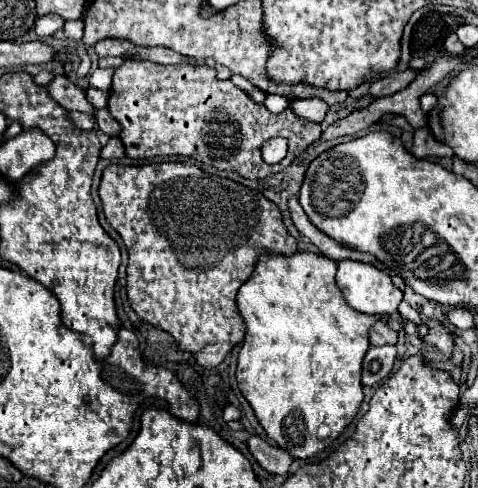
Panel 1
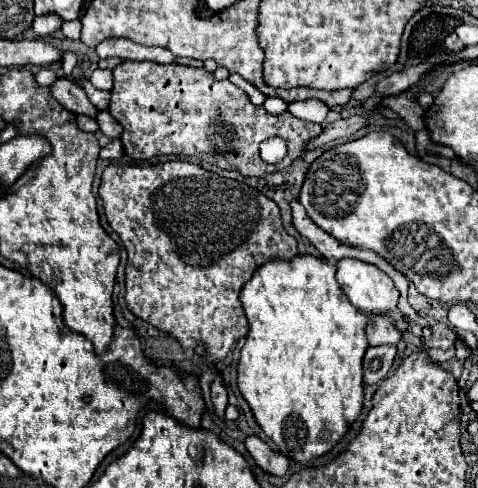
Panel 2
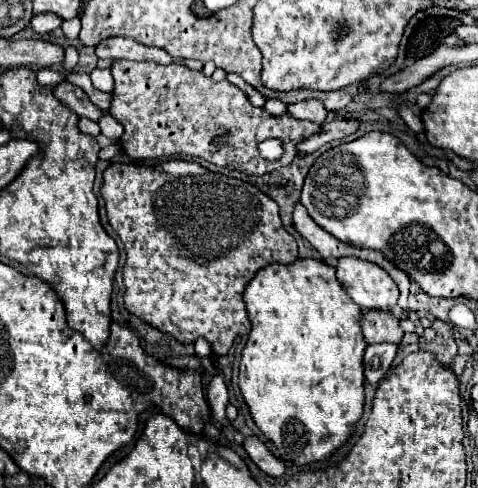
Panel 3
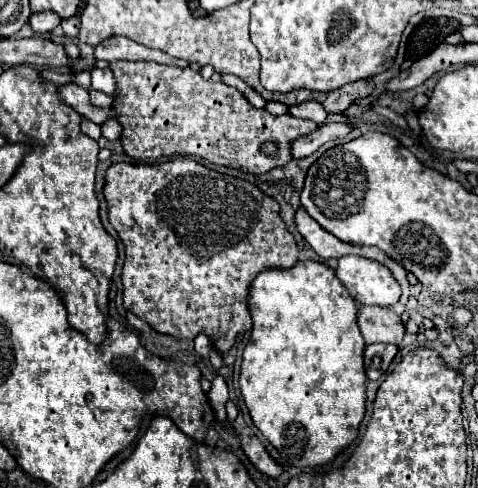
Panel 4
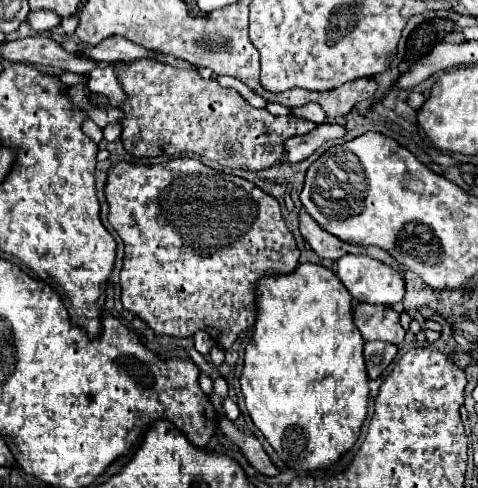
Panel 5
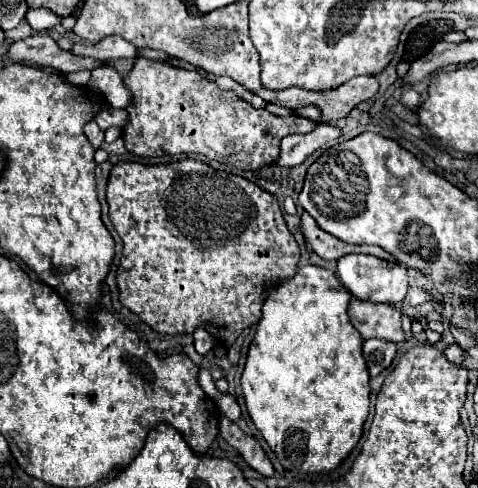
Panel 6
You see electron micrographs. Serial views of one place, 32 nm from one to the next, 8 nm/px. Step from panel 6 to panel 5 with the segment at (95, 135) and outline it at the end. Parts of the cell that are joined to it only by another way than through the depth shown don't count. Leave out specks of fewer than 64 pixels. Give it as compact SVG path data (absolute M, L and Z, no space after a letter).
M86 120L84 126L82 126L82 130L84 130L84 134L86 134L94 144L100 144L100 140L102 140L102 130L100 130L92 120Z

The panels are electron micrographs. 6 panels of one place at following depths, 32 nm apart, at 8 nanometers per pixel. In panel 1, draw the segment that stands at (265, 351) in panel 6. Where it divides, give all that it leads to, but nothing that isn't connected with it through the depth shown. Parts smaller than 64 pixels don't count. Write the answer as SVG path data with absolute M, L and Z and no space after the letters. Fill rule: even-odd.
M296 252L294 256L264 256L250 276L238 290L240 314L246 320L246 340L238 356L238 388L242 396L250 402L258 422L266 434L292 458L306 460L322 450L326 450L342 430L352 422L362 404L362 384L360 368L362 358L370 348L368 330L376 320L385 321L397 332L403 324L397 317L368 316L350 308L340 288L336 286L336 262L310 254ZM320 426L328 426L328 434L320 436Z

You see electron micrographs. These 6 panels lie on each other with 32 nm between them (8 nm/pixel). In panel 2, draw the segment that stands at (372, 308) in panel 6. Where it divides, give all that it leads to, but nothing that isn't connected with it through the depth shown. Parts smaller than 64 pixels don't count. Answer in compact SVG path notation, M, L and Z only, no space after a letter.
M368 314L370 322L366 324L366 338L370 346L378 344L398 344L402 332L396 330L394 320L388 314Z

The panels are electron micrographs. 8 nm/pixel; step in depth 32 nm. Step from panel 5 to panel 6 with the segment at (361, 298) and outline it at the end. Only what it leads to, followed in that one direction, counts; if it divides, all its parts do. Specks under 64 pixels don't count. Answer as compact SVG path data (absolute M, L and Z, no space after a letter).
M368 254L342 256L338 260L338 278L352 296L360 300L370 300L370 302L398 304L404 300L408 290L408 270L400 262L386 262Z

